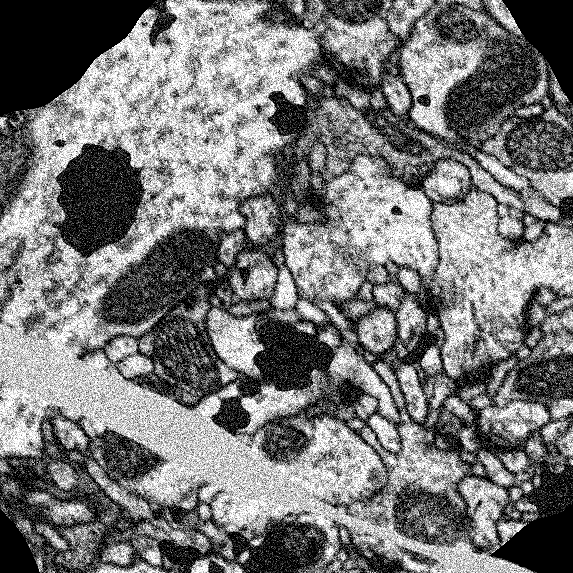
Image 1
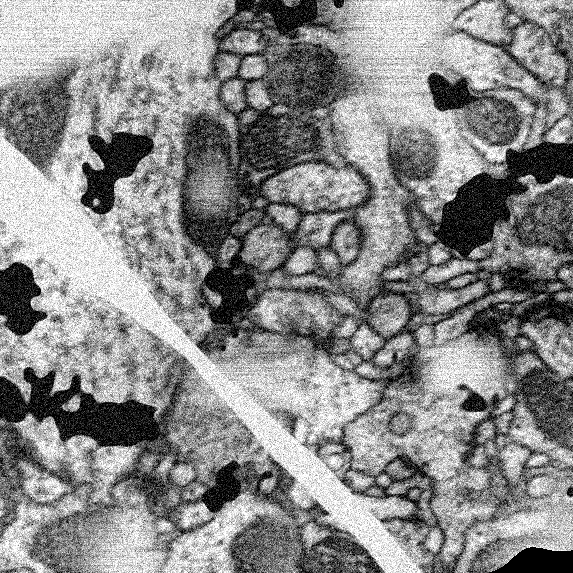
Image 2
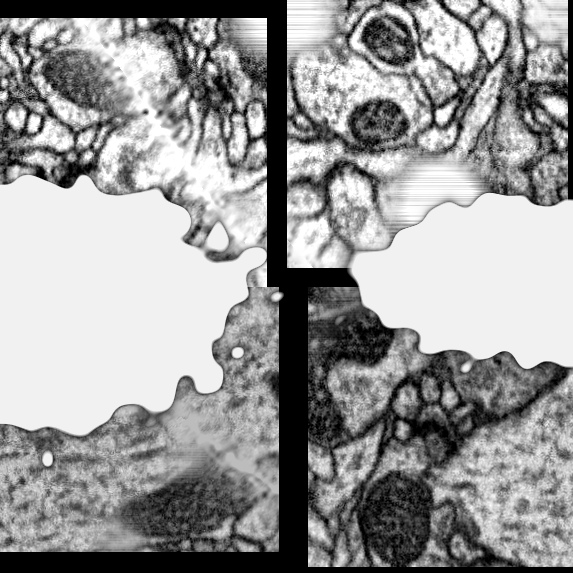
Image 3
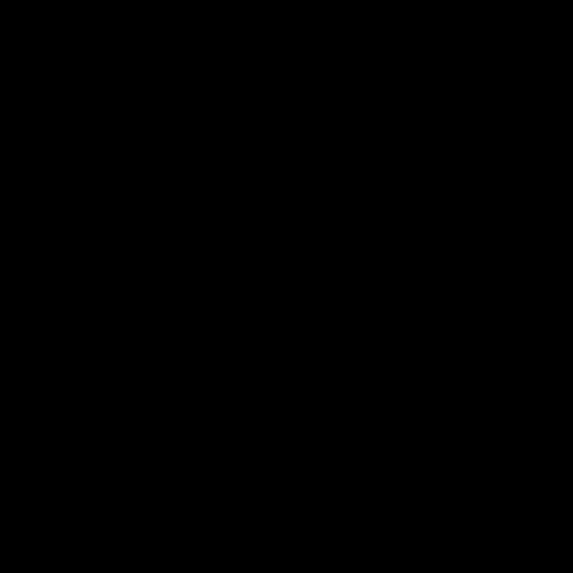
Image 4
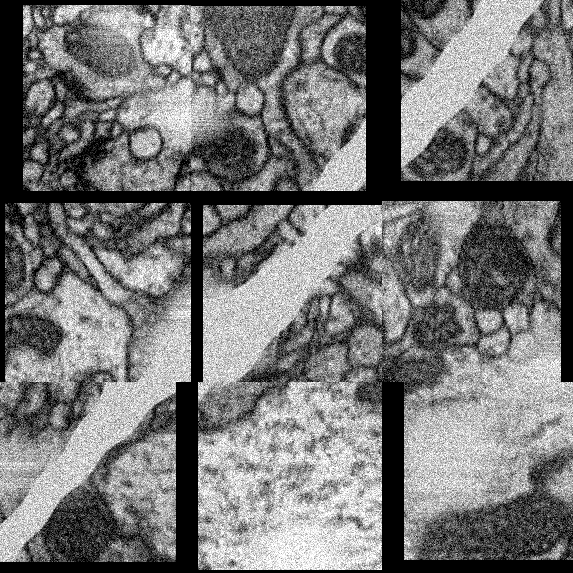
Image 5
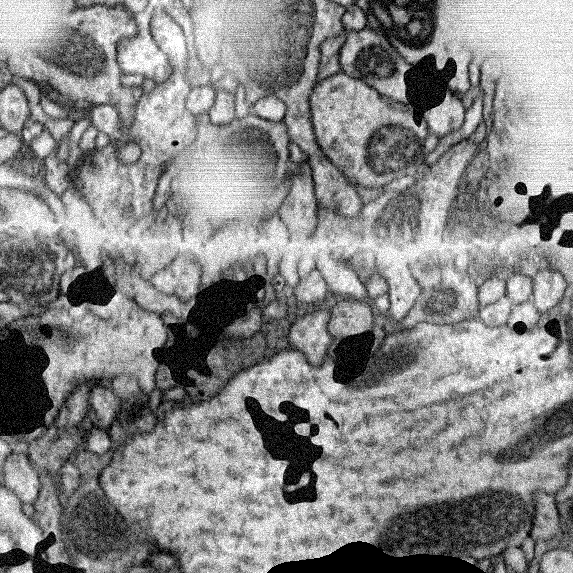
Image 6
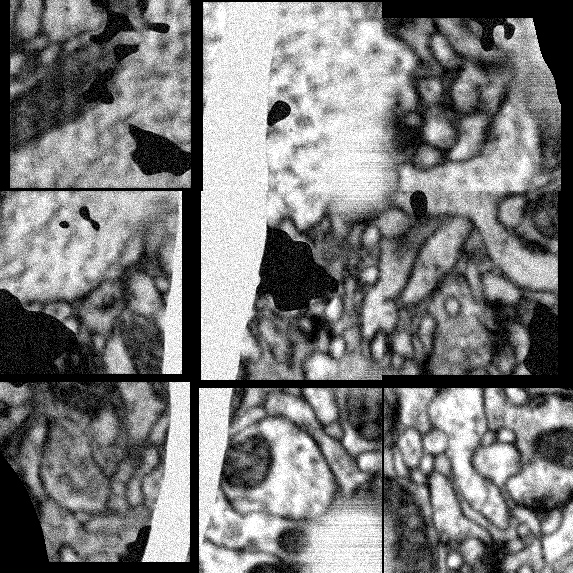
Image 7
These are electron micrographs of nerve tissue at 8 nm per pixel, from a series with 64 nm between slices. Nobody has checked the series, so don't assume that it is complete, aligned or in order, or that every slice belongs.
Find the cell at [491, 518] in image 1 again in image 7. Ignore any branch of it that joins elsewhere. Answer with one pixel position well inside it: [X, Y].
[449, 524]

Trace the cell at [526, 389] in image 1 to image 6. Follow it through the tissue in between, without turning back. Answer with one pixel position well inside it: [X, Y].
[74, 61]

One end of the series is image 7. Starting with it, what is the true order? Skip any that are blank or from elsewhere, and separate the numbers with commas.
7, 6, 5, 3, 2, 1

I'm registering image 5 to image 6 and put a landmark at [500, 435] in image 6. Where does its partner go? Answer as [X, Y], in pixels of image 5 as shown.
[536, 445]

